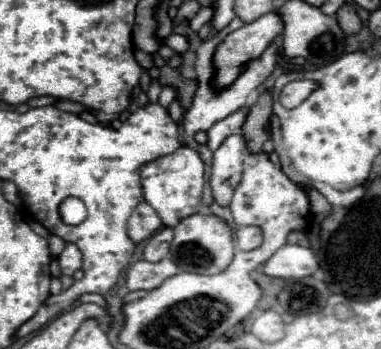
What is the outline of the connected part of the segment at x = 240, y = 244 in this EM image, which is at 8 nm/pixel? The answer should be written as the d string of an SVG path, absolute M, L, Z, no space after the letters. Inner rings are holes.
M241 226L235 230L235 238L237 238L237 248L239 250L253 250L261 244L263 236L261 230L255 226Z

